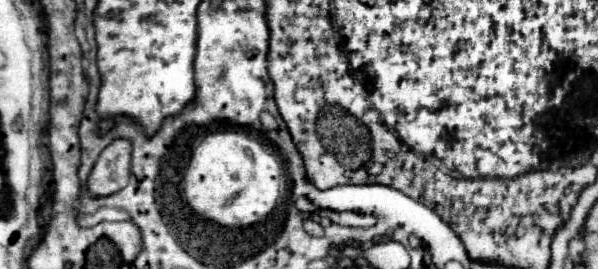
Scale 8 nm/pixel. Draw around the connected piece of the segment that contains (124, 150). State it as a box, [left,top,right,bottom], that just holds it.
[89,140,131,196]

